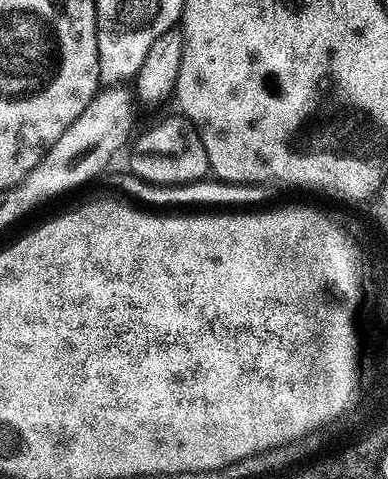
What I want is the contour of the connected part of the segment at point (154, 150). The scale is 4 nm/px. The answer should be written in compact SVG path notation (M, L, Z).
M173 114L157 125L140 133L130 146L128 170L155 185L181 185L193 181L204 180L210 174L210 161L207 160L207 151L203 141L194 129L193 123L180 114Z

